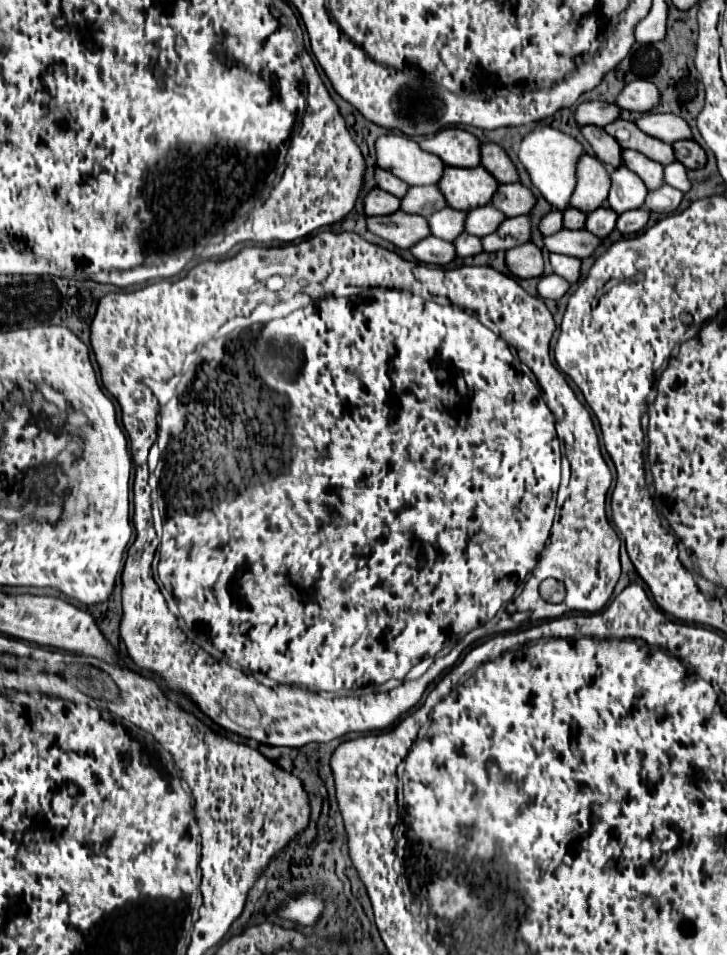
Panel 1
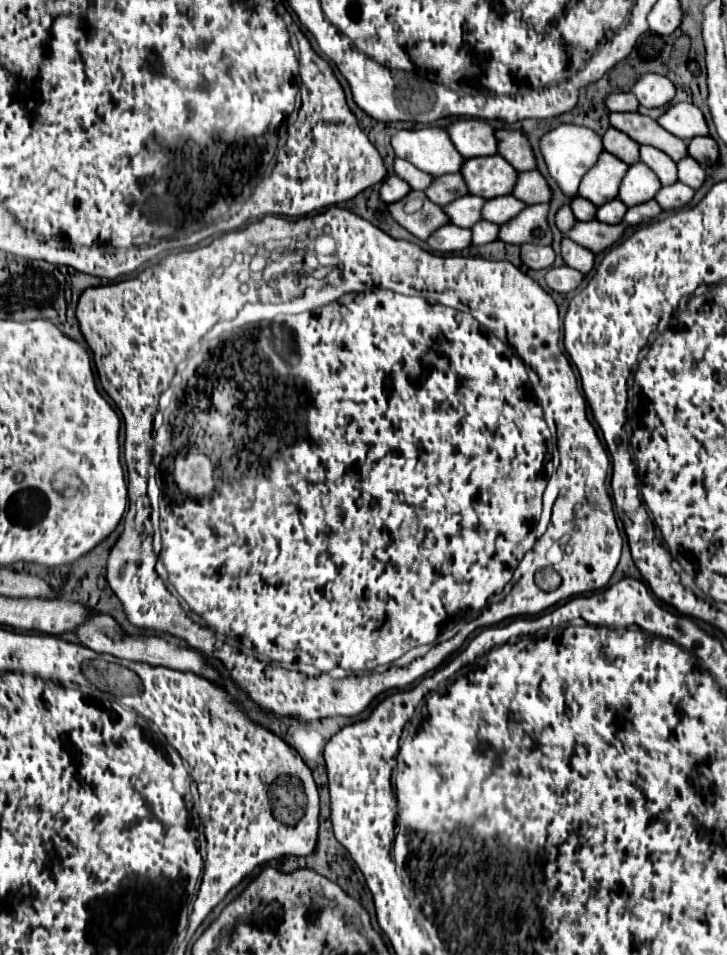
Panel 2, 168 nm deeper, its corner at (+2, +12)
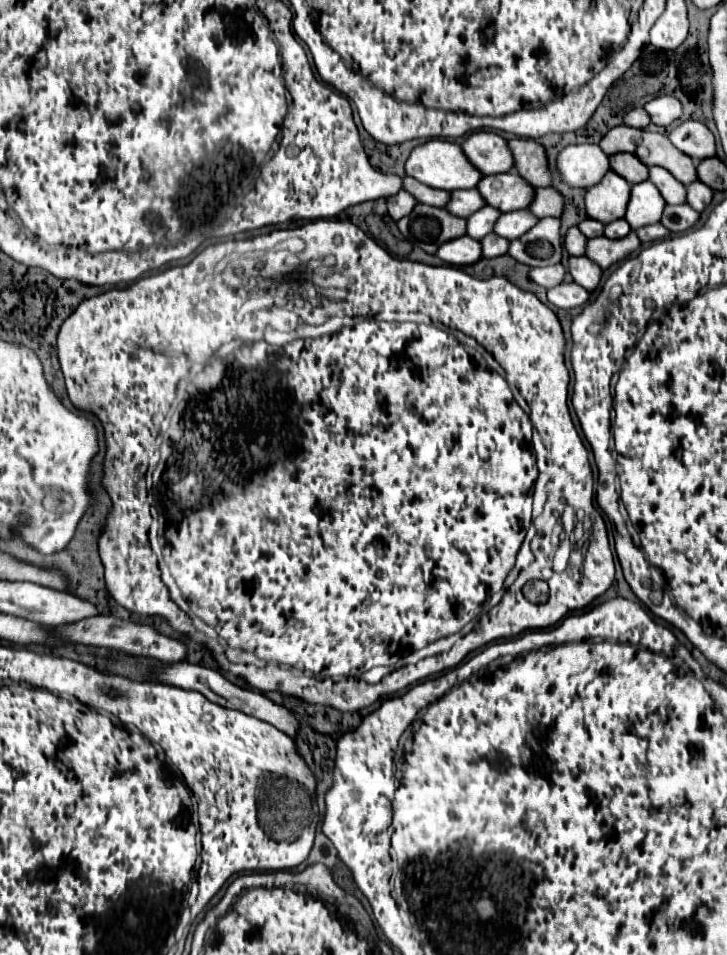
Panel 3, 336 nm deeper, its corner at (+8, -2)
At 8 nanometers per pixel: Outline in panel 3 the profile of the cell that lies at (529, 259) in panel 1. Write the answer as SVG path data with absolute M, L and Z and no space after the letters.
M549 265L549 267L533 267L531 269L531 279L545 287L545 289L551 289L555 285L561 285L563 279L565 279L565 267L563 265Z

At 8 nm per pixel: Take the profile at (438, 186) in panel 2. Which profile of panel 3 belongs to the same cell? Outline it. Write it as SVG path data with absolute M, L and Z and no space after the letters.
M465 189L465 191L453 191L451 201L445 207L449 213L459 217L469 217L473 211L479 211L485 207L485 199L481 199L481 193L477 189Z

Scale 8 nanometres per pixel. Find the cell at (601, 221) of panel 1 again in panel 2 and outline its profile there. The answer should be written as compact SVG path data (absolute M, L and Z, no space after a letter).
M613 199L613 201L607 201L605 205L597 207L595 219L599 219L601 223L621 223L625 211L627 211L627 207L623 205L623 201Z

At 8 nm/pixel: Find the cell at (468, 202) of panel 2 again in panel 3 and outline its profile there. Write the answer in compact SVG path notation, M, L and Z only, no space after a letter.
M483 207L477 213L473 213L467 219L467 235L471 235L473 239L483 239L485 235L489 235L497 223L497 219L501 217L501 211L493 209L493 207Z

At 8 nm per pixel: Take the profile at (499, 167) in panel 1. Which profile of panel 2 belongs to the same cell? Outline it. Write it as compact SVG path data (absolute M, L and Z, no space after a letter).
M495 131L497 137L497 153L511 163L517 171L531 171L535 169L535 159L531 145L523 131Z

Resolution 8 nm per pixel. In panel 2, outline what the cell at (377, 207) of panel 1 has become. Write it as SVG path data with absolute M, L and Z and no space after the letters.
M395 175L387 177L387 179L383 181L381 189L379 189L379 197L381 197L381 201L387 203L387 205L389 205L389 203L395 203L395 201L399 201L399 199L403 199L407 193L409 193L407 183L405 183L403 179L395 177Z

